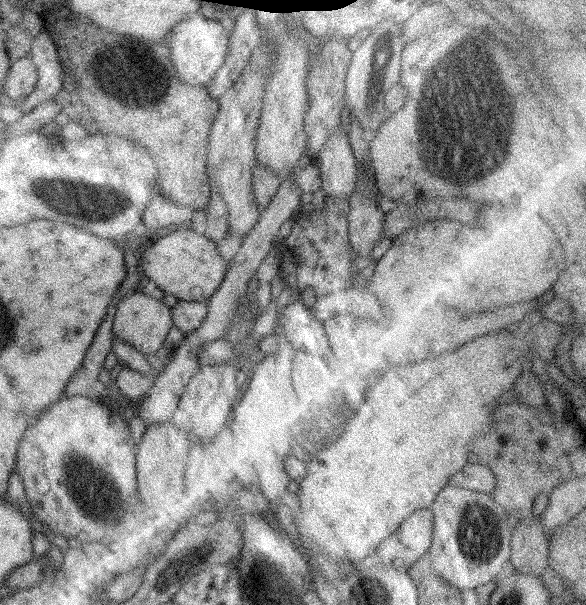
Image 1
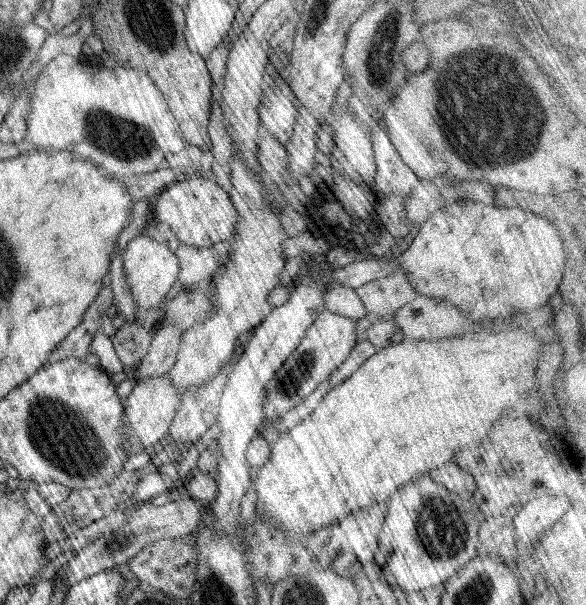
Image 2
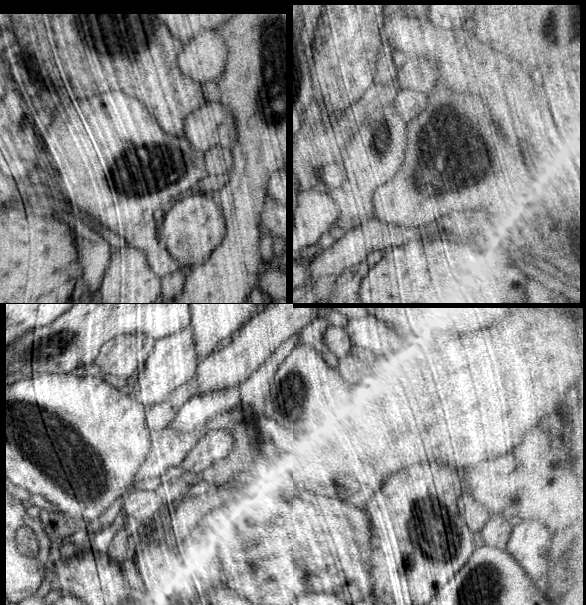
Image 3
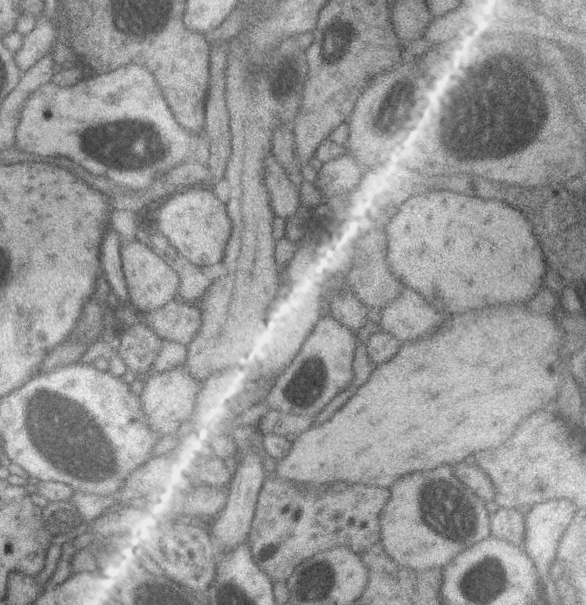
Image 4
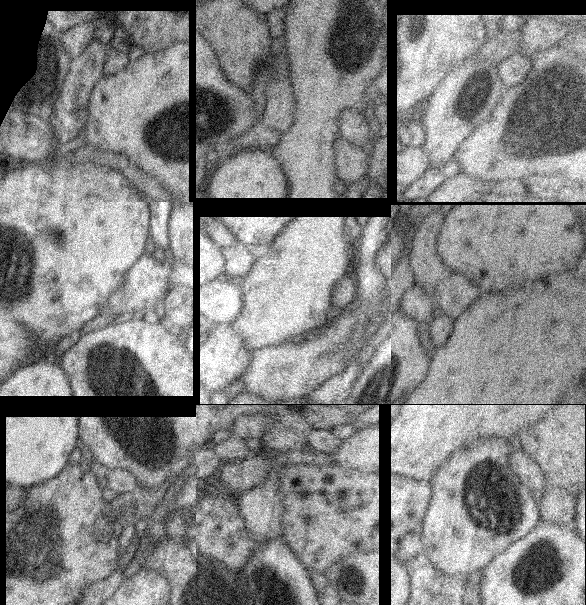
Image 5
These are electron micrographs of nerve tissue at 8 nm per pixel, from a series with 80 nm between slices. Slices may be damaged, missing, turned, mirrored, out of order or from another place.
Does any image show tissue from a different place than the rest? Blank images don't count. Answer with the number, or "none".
none

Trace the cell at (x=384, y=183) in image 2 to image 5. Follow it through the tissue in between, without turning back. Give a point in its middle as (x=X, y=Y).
(x=422, y=187)

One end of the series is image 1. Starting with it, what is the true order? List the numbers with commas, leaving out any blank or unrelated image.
1, 2, 4, 5, 3

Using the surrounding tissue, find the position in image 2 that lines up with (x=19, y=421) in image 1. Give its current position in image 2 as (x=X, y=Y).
(x=5, y=377)

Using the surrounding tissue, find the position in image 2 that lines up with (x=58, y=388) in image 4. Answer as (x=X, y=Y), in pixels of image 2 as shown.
(x=54, y=388)

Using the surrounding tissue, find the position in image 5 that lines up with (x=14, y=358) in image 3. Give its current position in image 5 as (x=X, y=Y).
(x=104, y=306)

